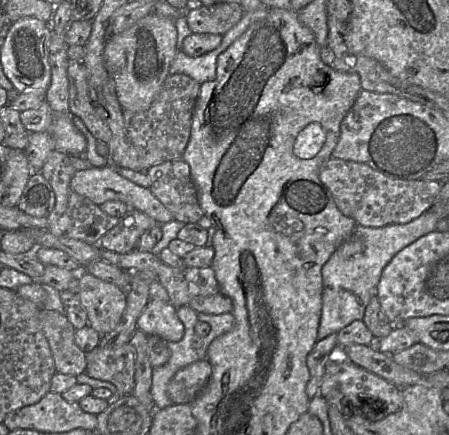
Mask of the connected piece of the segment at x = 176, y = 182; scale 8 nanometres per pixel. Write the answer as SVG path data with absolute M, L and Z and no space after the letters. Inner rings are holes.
M182 159L166 161L147 170L149 189L172 214L183 223L198 223L205 214L199 205L197 189L189 164Z

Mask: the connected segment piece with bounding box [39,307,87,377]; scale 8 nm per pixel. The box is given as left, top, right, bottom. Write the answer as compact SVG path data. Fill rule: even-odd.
M42 307L39 322L49 343L56 372L75 377L86 372L86 353L76 345L76 329L66 316Z

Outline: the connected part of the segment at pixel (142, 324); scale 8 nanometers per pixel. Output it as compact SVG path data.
M150 299L137 320L137 328L148 336L155 335L167 342L177 342L183 338L184 325L176 310L170 303Z

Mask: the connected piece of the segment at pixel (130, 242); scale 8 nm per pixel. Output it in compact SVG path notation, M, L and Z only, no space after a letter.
M139 210L128 211L120 217L118 223L101 237L98 244L101 249L126 254L137 249L141 235L156 225L153 218Z

